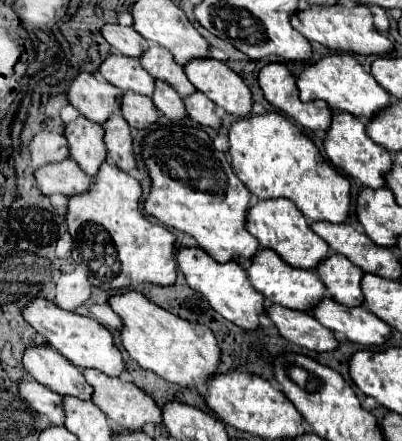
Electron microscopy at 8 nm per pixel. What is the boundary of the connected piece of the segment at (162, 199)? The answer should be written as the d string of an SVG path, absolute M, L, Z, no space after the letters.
M161 127L149 131L143 141L153 187L145 201L145 211L165 227L189 233L215 261L247 263L261 249L257 239L245 229L251 193L233 173L227 157L215 151L211 137L195 127Z

